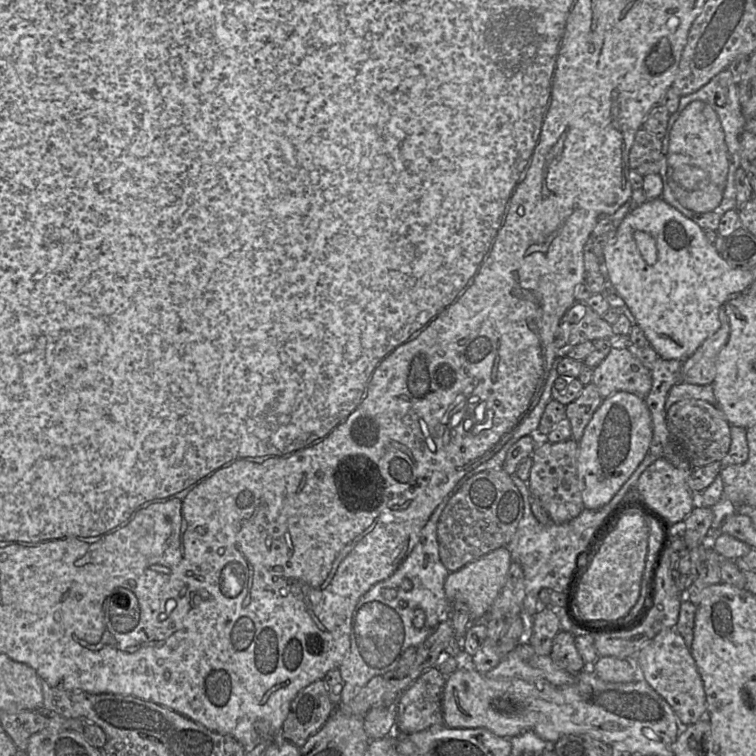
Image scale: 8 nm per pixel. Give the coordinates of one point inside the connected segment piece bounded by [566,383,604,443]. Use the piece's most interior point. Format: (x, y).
(579, 412)

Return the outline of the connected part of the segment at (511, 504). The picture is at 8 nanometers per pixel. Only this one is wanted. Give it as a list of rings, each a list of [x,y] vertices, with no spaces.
[[[493,469],[471,477],[449,500],[437,525],[439,556],[449,572],[456,572],[484,555],[505,547],[523,517],[520,491],[504,469]]]

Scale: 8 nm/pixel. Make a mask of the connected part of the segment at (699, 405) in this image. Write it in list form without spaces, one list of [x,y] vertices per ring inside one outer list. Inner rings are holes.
[[[684,399],[674,403],[666,412],[670,444],[680,450],[690,468],[721,461],[731,444],[730,423],[717,405],[700,399]]]

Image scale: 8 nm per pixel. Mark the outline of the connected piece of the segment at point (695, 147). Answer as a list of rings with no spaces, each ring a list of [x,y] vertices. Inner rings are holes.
[[[700,100],[692,101],[686,107],[678,106],[677,111],[670,114],[662,139],[662,157],[667,162],[674,204],[666,199],[665,192],[662,192],[662,199],[702,229],[717,231],[722,216],[731,209],[736,210],[736,188],[735,166],[732,164],[729,169],[725,135],[715,110]]]

